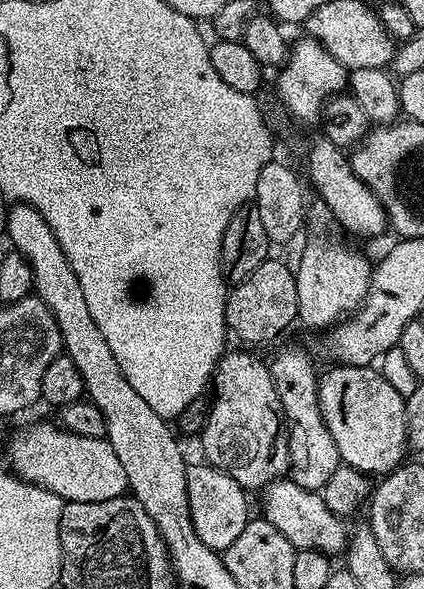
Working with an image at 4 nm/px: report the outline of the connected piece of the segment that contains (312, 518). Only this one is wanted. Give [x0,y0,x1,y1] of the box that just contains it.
[262,480,349,556]

